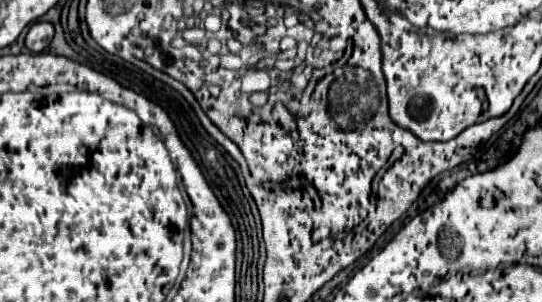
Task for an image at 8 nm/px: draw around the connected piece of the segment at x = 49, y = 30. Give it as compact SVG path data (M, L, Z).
M34 23L26 35L26 47L30 53L42 53L48 49L50 41L54 37L54 25L52 23Z

